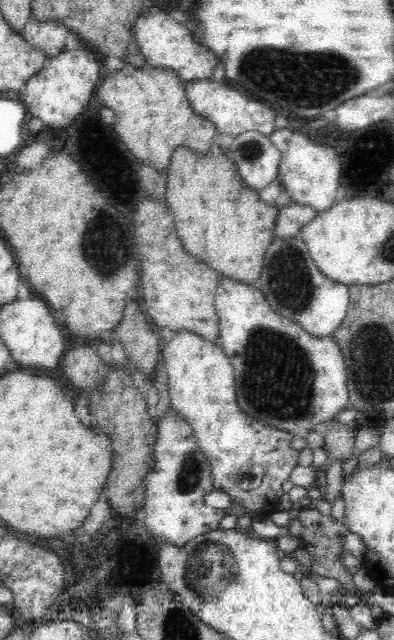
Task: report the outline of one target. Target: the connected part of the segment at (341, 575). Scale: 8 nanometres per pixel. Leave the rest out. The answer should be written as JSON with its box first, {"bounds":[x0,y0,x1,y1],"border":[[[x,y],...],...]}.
{"bounds":[298,506,356,593],"border":[[[313,506],[302,509],[298,520],[304,528],[301,535],[301,543],[306,551],[314,557],[312,559],[312,573],[320,577],[338,579],[340,583],[356,593],[355,584],[352,581],[353,570],[342,564],[342,539],[347,533],[346,527],[342,526],[341,519],[333,518],[332,515],[325,517]]]}

